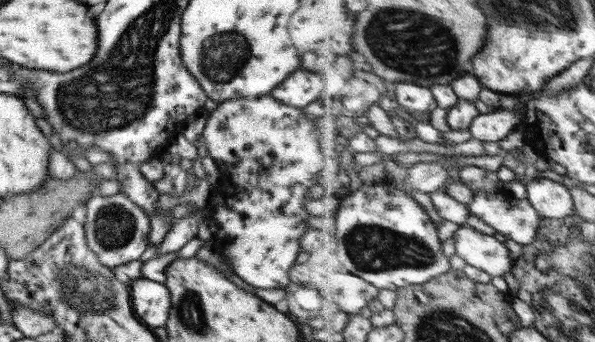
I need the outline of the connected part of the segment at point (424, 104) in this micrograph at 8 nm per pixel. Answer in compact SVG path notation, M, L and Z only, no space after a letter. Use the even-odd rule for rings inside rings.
M406 81L395 84L395 100L407 113L431 115L437 108L433 92L425 86Z

